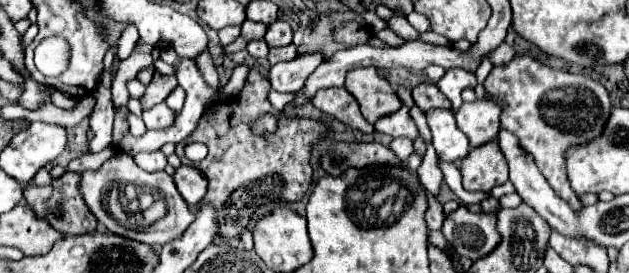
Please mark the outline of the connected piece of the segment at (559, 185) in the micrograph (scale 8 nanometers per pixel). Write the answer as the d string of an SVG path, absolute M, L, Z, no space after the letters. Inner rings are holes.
M519 55L507 65L495 65L483 85L487 99L493 97L505 103L505 109L501 111L501 127L519 137L521 147L535 157L539 171L555 193L565 199L573 211L583 209L579 195L571 189L567 179L565 151L579 143L585 145L603 133L613 107L607 89L591 77L555 71L527 55Z

